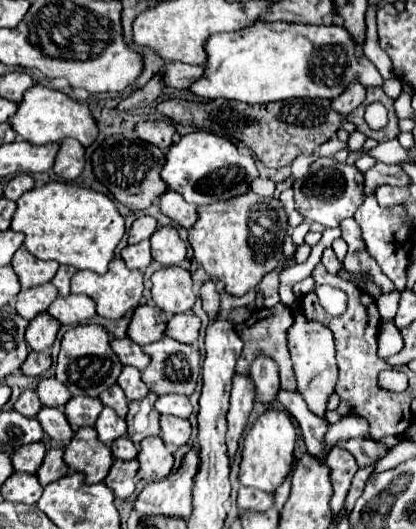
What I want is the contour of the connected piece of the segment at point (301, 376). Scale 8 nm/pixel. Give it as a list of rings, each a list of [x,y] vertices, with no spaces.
[[[296,312],[294,324],[288,328],[286,338],[288,338],[288,346],[290,346],[292,364],[294,364],[294,376],[296,376],[296,382],[298,382],[298,394],[306,400],[308,408],[316,416],[326,418],[328,398],[334,394],[336,376],[338,376],[332,330],[328,326],[316,322],[316,320],[308,320],[302,312]]]

